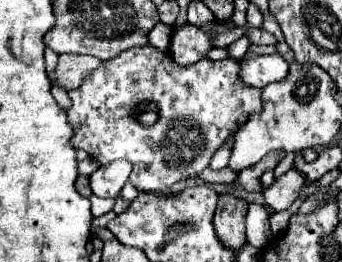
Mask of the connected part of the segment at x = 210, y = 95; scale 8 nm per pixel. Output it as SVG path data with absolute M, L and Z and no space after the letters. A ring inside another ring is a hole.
M151 46L147 48L129 48L119 56L101 64L99 70L85 76L81 88L69 90L73 106L67 114L69 124L73 126L71 146L85 150L99 164L109 164L113 160L129 160L133 164L133 176L129 182L141 192L169 192L179 180L199 176L211 162L211 156L231 130L241 114L253 114L261 110L261 90L247 86L239 80L239 62L225 60L199 60L187 68L175 64L167 52L159 52ZM155 112L155 122L145 124L143 114Z

